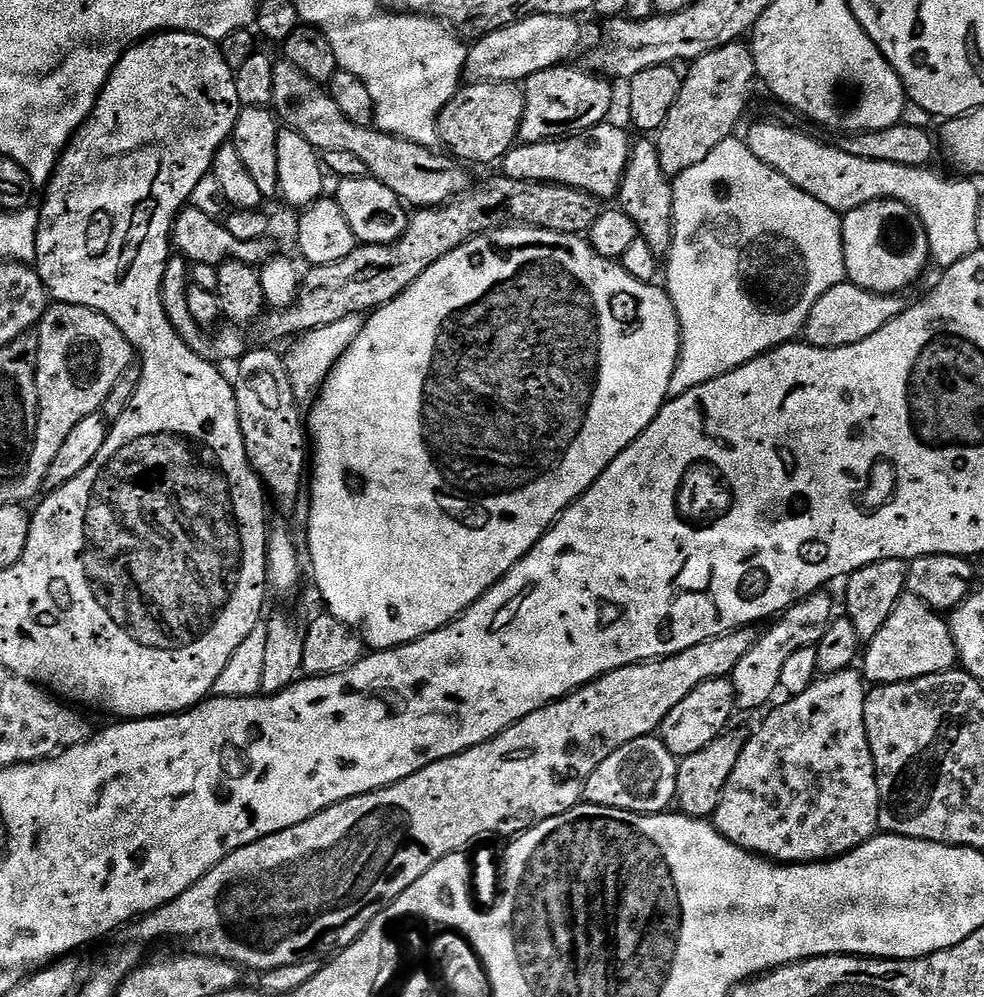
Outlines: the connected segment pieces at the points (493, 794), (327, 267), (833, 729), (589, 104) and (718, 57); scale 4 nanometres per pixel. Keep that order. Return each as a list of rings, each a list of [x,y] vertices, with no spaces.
[[[751,627],[738,628],[724,636],[716,636],[713,640],[698,642],[698,646],[690,646],[690,650],[682,650],[678,654],[668,656],[665,660],[649,660],[643,664],[631,664],[625,668],[614,670],[610,674],[590,682],[585,688],[571,692],[569,696],[563,696],[560,700],[553,700],[542,710],[534,710],[534,714],[512,724],[505,732],[498,733],[493,740],[488,740],[485,744],[468,748],[450,758],[442,758],[438,762],[410,774],[410,778],[391,784],[388,788],[379,788],[373,792],[358,794],[354,798],[346,798],[342,802],[314,814],[306,822],[298,822],[298,826],[290,826],[278,834],[258,838],[258,842],[250,842],[250,846],[242,846],[238,850],[234,850],[234,854],[222,858],[222,862],[218,862],[218,866],[214,866],[198,882],[194,882],[194,886],[190,886],[190,890],[186,890],[178,898],[171,900],[169,904],[163,904],[158,910],[137,919],[134,924],[136,940],[140,944],[156,944],[159,940],[181,940],[188,947],[185,949],[193,956],[209,956],[215,960],[224,960],[226,963],[237,965],[244,970],[257,968],[257,973],[260,974],[274,970],[278,966],[290,966],[294,962],[324,958],[337,950],[348,948],[363,934],[366,926],[370,926],[372,919],[381,910],[389,908],[407,888],[414,886],[414,882],[418,882],[418,878],[422,878],[422,874],[426,874],[426,870],[430,870],[430,866],[434,866],[434,862],[438,862],[446,854],[467,849],[481,834],[494,834],[500,838],[507,838],[516,832],[527,832],[534,825],[546,822],[558,814],[566,814],[575,808],[584,800],[584,787],[590,774],[594,774],[594,770],[598,770],[598,766],[602,762],[606,762],[606,758],[610,758],[610,754],[614,754],[614,750],[626,746],[626,742],[634,742],[643,736],[653,735],[666,718],[666,714],[670,714],[670,710],[674,710],[674,706],[678,706],[678,702],[682,702],[682,698],[686,698],[686,694],[690,694],[690,690],[702,686],[702,682],[731,677],[734,666],[738,666],[738,662],[742,662],[742,658],[746,658],[750,646],[754,646],[756,637],[757,633]]]
[[[497,175],[497,180],[484,184],[481,188],[473,187],[463,196],[455,196],[447,204],[440,204],[437,208],[421,208],[409,219],[408,229],[401,240],[393,244],[360,244],[353,252],[346,254],[342,262],[330,262],[309,267],[302,276],[302,287],[296,300],[289,308],[277,308],[260,317],[258,329],[264,335],[263,343],[275,345],[275,340],[299,338],[305,332],[312,332],[322,326],[330,326],[334,322],[342,322],[342,318],[364,316],[388,304],[394,298],[401,296],[411,284],[418,282],[434,262],[446,258],[450,250],[458,250],[475,236],[493,232],[499,228],[541,228],[558,234],[584,236],[598,222],[602,211],[602,201],[584,190],[574,190],[570,186],[561,184],[547,184],[546,182],[522,182],[518,178]]]
[[[855,667],[842,670],[838,674],[821,675],[812,681],[810,687],[802,694],[785,699],[781,708],[773,707],[764,725],[753,736],[749,735],[744,741],[744,749],[738,758],[738,766],[734,766],[734,774],[726,782],[722,790],[722,802],[718,802],[718,810],[714,817],[716,829],[730,842],[734,842],[747,852],[755,852],[765,860],[774,860],[777,864],[814,864],[825,860],[835,860],[837,856],[845,856],[858,846],[862,846],[873,836],[877,835],[880,826],[880,795],[876,781],[876,767],[870,750],[870,742],[866,734],[866,681]]]
[[[572,66],[547,68],[534,74],[529,80],[523,81],[524,113],[518,137],[519,143],[537,144],[543,140],[563,140],[566,136],[577,136],[579,132],[590,130],[609,119],[608,111],[612,108],[611,86],[613,87],[613,85],[607,79],[601,78],[591,71],[583,72],[580,68],[568,67]]]
[[[747,43],[727,44],[702,58],[691,61],[692,68],[683,77],[678,102],[670,106],[666,122],[655,133],[654,143],[658,162],[669,178],[680,176],[690,166],[698,166],[714,146],[733,135],[740,124],[748,99],[752,96],[752,83],[757,83],[756,63]]]

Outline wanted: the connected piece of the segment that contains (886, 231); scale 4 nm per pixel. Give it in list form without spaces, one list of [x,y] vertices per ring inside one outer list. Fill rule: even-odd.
[[[875,200],[869,204],[858,206],[854,210],[843,213],[844,221],[844,275],[853,284],[864,289],[865,292],[879,292],[882,296],[891,296],[893,294],[903,293],[903,288],[908,288],[924,272],[924,267],[930,264],[930,253],[928,250],[928,235],[924,229],[924,224],[915,216],[905,204],[897,200]]]

